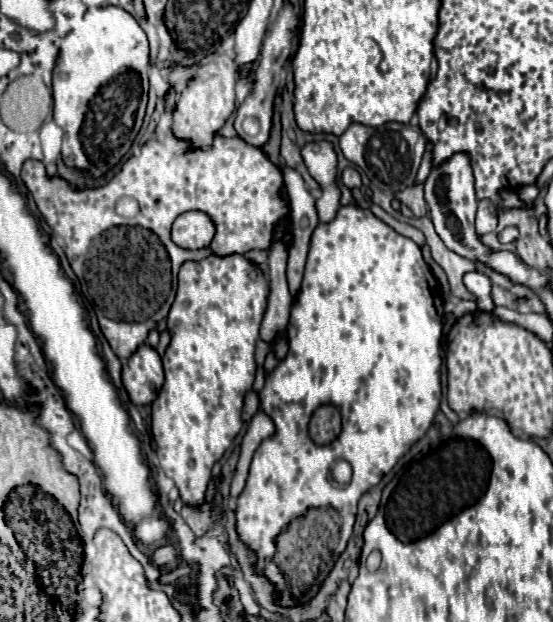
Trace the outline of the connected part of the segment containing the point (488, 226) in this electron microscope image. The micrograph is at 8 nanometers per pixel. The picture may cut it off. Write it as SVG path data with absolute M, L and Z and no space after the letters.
M478 204L478 214L476 214L476 234L484 236L486 232L492 232L496 228L496 208L490 208L490 204Z

